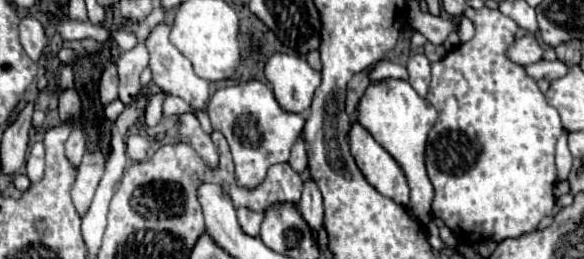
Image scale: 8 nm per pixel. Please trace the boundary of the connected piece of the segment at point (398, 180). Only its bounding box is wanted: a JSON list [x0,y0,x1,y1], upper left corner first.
[349,121,409,207]

